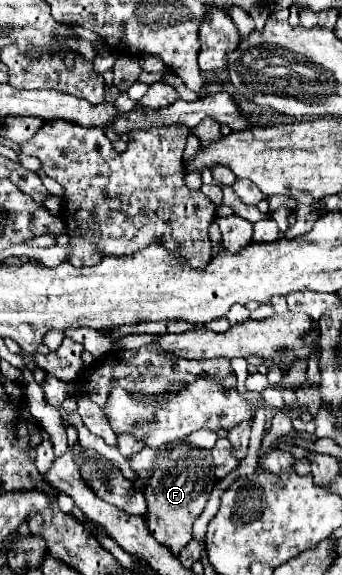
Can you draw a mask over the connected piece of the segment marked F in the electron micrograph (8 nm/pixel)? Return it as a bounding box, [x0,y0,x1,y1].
[144,441,216,555]

